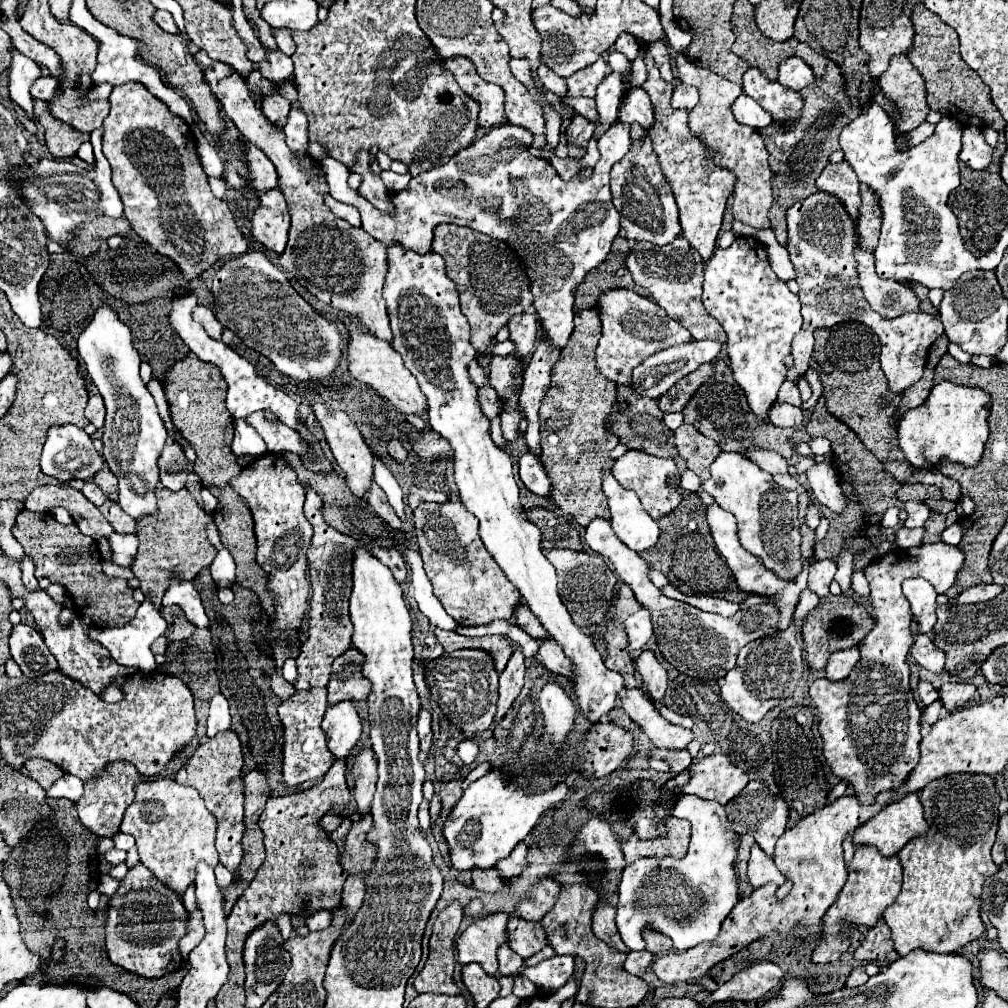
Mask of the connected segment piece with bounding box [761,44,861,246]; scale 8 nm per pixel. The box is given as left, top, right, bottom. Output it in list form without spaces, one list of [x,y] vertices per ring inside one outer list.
[[[799,44],[797,58],[805,60],[813,68],[815,82],[809,88],[801,90],[801,98],[805,100],[805,106],[801,108],[801,118],[797,118],[789,128],[785,124],[771,122],[767,128],[761,128],[761,138],[765,142],[765,148],[769,152],[769,166],[773,172],[773,206],[769,210],[771,218],[771,228],[779,240],[779,244],[787,244],[787,224],[785,224],[785,214],[787,210],[795,204],[805,200],[807,196],[815,194],[815,180],[827,166],[829,154],[839,150],[839,132],[845,128],[855,116],[861,114],[861,108],[851,108],[845,96],[845,86],[843,86],[843,76],[831,60],[815,54],[807,44]]]

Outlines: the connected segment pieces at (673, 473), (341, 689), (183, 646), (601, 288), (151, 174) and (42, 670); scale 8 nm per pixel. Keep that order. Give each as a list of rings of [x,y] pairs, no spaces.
[[[629,450],[621,458],[615,460],[613,474],[623,488],[633,490],[639,496],[645,512],[655,520],[659,520],[661,516],[675,510],[681,502],[679,472],[677,472],[677,466],[671,458],[655,458],[655,456],[649,456],[645,452],[639,452],[639,450]]]
[[[349,648],[341,658],[333,662],[331,680],[327,684],[327,706],[339,704],[343,700],[365,700],[369,696],[371,684],[363,678],[361,664],[361,652],[355,648]]]
[[[195,630],[193,636],[189,636],[187,640],[183,642],[173,642],[167,646],[167,656],[175,654],[175,660],[171,662],[169,666],[169,674],[181,678],[185,682],[185,686],[193,692],[195,696],[195,716],[197,716],[197,734],[195,739],[192,740],[186,748],[183,750],[193,751],[199,746],[199,739],[205,736],[207,732],[207,710],[209,710],[209,702],[211,698],[219,692],[219,680],[217,680],[217,674],[215,674],[215,650],[213,650],[213,644],[211,644],[211,634],[207,630]]]
[[[617,236],[607,260],[603,264],[599,264],[597,268],[593,268],[593,272],[589,272],[589,276],[585,276],[581,286],[577,286],[575,304],[573,304],[575,312],[595,308],[601,292],[605,292],[609,288],[629,288],[641,296],[649,296],[645,292],[645,288],[637,286],[633,282],[633,278],[629,276],[629,272],[625,268],[625,254],[627,252],[631,252],[629,242],[621,236]]]
[[[125,82],[115,86],[109,102],[111,112],[103,124],[103,154],[111,164],[113,186],[123,200],[125,218],[129,220],[133,232],[143,238],[155,252],[171,258],[181,268],[181,274],[189,280],[201,276],[219,258],[247,252],[249,244],[239,232],[229,204],[215,198],[209,190],[207,174],[203,172],[203,166],[195,154],[195,136],[187,122],[173,116],[169,108],[139,82]]]
[[[17,624],[9,638],[11,658],[25,676],[37,676],[57,670],[57,660],[43,642],[43,636],[27,624]]]

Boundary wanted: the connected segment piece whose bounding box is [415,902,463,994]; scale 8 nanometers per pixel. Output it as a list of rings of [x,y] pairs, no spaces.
[[[453,902],[449,908],[445,908],[439,914],[433,926],[429,960],[415,978],[417,992],[459,994],[459,988],[453,984],[453,970],[455,970],[453,940],[459,930],[461,918],[463,918],[463,912],[459,902]]]

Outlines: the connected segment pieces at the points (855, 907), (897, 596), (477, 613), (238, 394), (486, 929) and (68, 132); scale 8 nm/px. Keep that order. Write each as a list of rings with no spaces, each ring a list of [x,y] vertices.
[[[861,846],[855,850],[855,856],[849,864],[849,878],[839,892],[833,906],[823,916],[823,934],[817,946],[811,952],[815,964],[827,964],[839,960],[839,956],[849,948],[849,936],[845,936],[845,926],[865,926],[873,928],[881,918],[883,910],[891,906],[901,890],[901,864],[897,856],[883,858],[877,848]]]
[[[943,542],[921,544],[921,548],[911,550],[893,548],[885,556],[873,560],[865,568],[865,578],[871,586],[867,602],[875,626],[859,644],[859,662],[841,682],[823,678],[809,686],[809,696],[817,708],[823,756],[831,772],[853,786],[861,804],[875,804],[877,794],[899,788],[919,760],[921,710],[909,686],[907,652],[913,644],[913,634],[909,604],[901,592],[901,582],[919,576],[929,580],[937,594],[943,594],[953,586],[961,564],[963,552]]]
[[[447,500],[445,504],[435,502],[423,502],[415,510],[415,536],[419,544],[419,552],[425,562],[425,572],[433,584],[433,594],[443,604],[445,612],[457,620],[461,626],[479,626],[489,624],[493,620],[513,620],[515,608],[521,602],[521,594],[517,588],[505,578],[499,564],[493,560],[493,556],[487,552],[483,542],[479,540],[477,532],[477,518],[467,512],[467,508],[459,500]]]
[[[191,294],[181,296],[181,298],[175,298],[175,300],[173,300],[171,314],[169,314],[169,322],[171,322],[173,330],[179,334],[179,338],[185,342],[185,346],[187,346],[193,354],[197,354],[199,360],[211,362],[211,364],[215,364],[215,366],[221,370],[221,374],[223,374],[223,378],[225,378],[225,382],[227,382],[227,388],[229,388],[229,390],[227,390],[225,403],[230,414],[234,418],[245,418],[258,410],[269,409],[277,416],[279,422],[283,422],[283,424],[295,428],[295,426],[299,424],[297,402],[295,402],[289,394],[281,392],[279,388],[267,384],[261,376],[257,376],[257,372],[253,370],[253,366],[251,366],[245,358],[241,358],[237,352],[233,352],[229,346],[221,344],[219,340],[211,340],[209,336],[205,336],[205,330],[201,328],[201,324],[193,322],[193,318],[191,318],[193,306],[197,306],[197,300],[195,300]]]
[[[495,912],[485,918],[473,920],[457,938],[457,962],[477,962],[487,974],[493,976],[497,972],[497,948],[507,944],[507,918],[509,914]]]
[[[35,100],[33,108],[35,108],[37,120],[45,128],[45,146],[49,148],[49,152],[55,158],[71,158],[71,156],[75,156],[79,146],[89,140],[89,134],[85,136],[81,132],[75,132],[73,128],[67,128],[67,124],[61,124],[61,120],[55,120],[49,114],[47,102]]]

